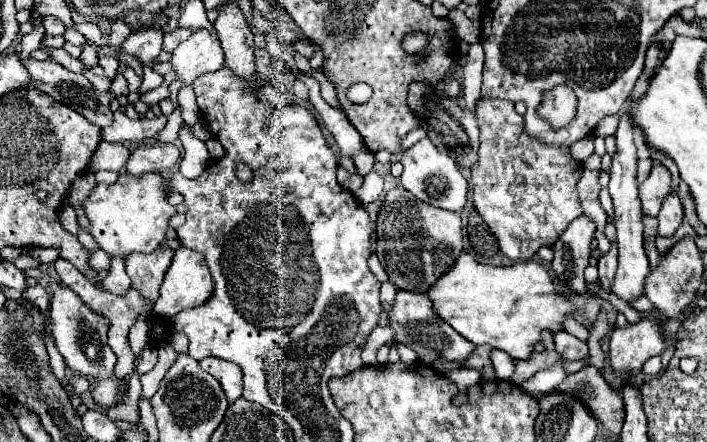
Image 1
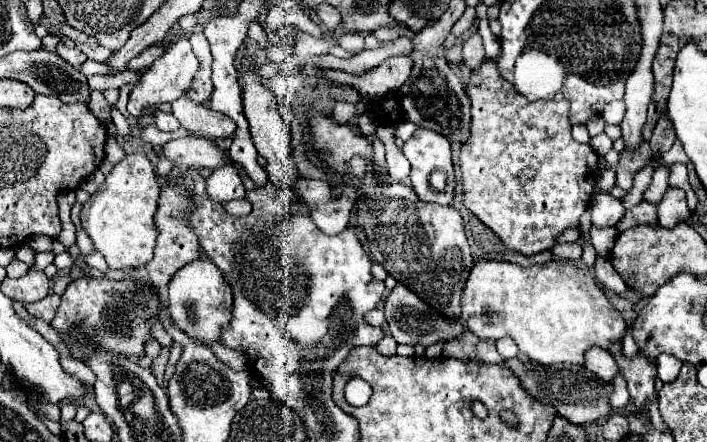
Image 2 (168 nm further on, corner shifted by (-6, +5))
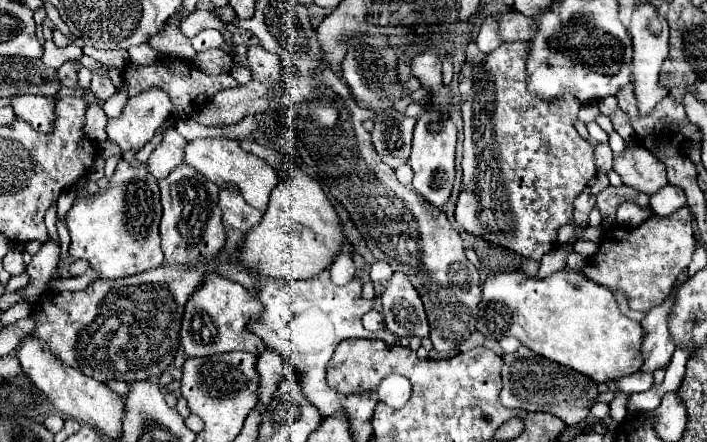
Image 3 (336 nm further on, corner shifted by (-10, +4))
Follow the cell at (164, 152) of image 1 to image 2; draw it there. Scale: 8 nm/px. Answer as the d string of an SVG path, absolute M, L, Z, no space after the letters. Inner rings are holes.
M184 136L178 140L170 140L162 146L162 154L174 164L182 164L184 168L220 168L226 164L228 152L218 150L212 140L200 136Z

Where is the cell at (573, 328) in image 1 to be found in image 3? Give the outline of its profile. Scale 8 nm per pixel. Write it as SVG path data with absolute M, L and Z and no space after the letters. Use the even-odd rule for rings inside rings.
M674 291L658 307L648 311L646 319L642 321L642 327L646 329L646 337L642 343L642 355L644 355L642 371L654 373L656 369L664 367L670 361L670 355L676 351L668 331L670 307L674 307Z

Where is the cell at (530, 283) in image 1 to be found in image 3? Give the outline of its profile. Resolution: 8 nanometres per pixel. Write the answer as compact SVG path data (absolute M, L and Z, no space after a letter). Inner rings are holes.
M562 269L546 279L528 277L522 271L486 279L476 329L496 341L514 335L534 353L588 375L596 383L616 381L642 367L642 325L618 309L608 287L600 287L572 269Z

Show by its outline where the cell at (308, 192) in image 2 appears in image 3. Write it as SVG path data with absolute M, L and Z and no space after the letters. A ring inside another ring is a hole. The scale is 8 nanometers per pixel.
M346 241L336 257L334 263L330 266L331 281L337 285L346 285L355 276L355 265L351 256L351 245Z

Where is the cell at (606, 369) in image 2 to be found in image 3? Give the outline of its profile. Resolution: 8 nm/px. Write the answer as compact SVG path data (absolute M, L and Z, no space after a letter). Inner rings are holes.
M618 395L612 403L610 403L610 417L614 419L614 421L624 421L624 417L628 415L628 411L626 411L626 399L628 399L628 395Z

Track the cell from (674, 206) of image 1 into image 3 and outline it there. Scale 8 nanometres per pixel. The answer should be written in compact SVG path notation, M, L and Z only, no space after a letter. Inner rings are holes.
M666 185L662 187L662 191L656 191L656 195L650 197L650 209L656 215L670 215L684 205L686 205L686 195L682 189L674 185Z

